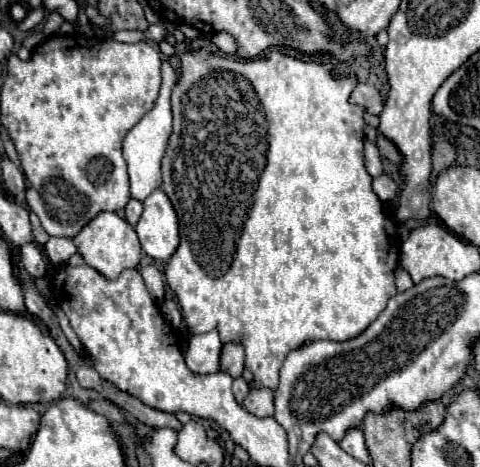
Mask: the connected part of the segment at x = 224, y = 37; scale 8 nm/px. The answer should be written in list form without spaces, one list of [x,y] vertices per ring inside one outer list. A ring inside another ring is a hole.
[[[217,33],[211,41],[219,47],[219,51],[223,51],[227,55],[235,55],[235,51],[239,49],[239,43],[235,43],[235,39],[231,39],[231,35],[227,35],[227,33]]]

